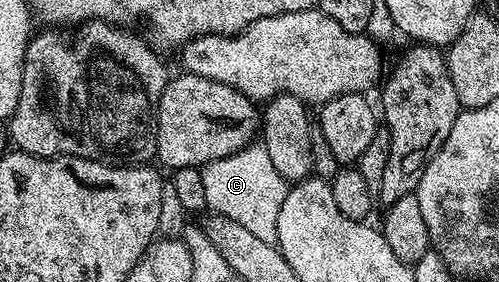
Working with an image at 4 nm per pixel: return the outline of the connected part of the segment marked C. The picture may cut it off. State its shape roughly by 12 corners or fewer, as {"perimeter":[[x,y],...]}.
{"perimeter":[[262,142],[205,164],[205,201],[277,244],[289,184]]}

